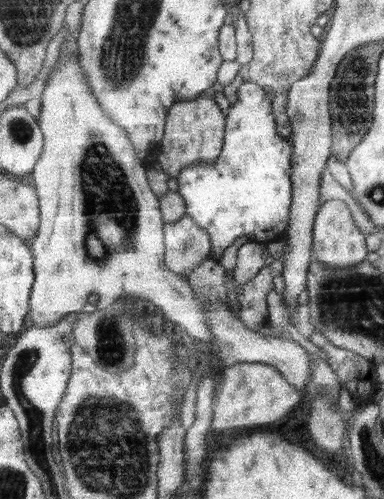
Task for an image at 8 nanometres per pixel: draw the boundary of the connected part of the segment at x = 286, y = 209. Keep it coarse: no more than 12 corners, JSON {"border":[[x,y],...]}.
{"border":[[238,88],[215,164],[176,180],[211,258],[283,240],[294,151],[272,98]]}

